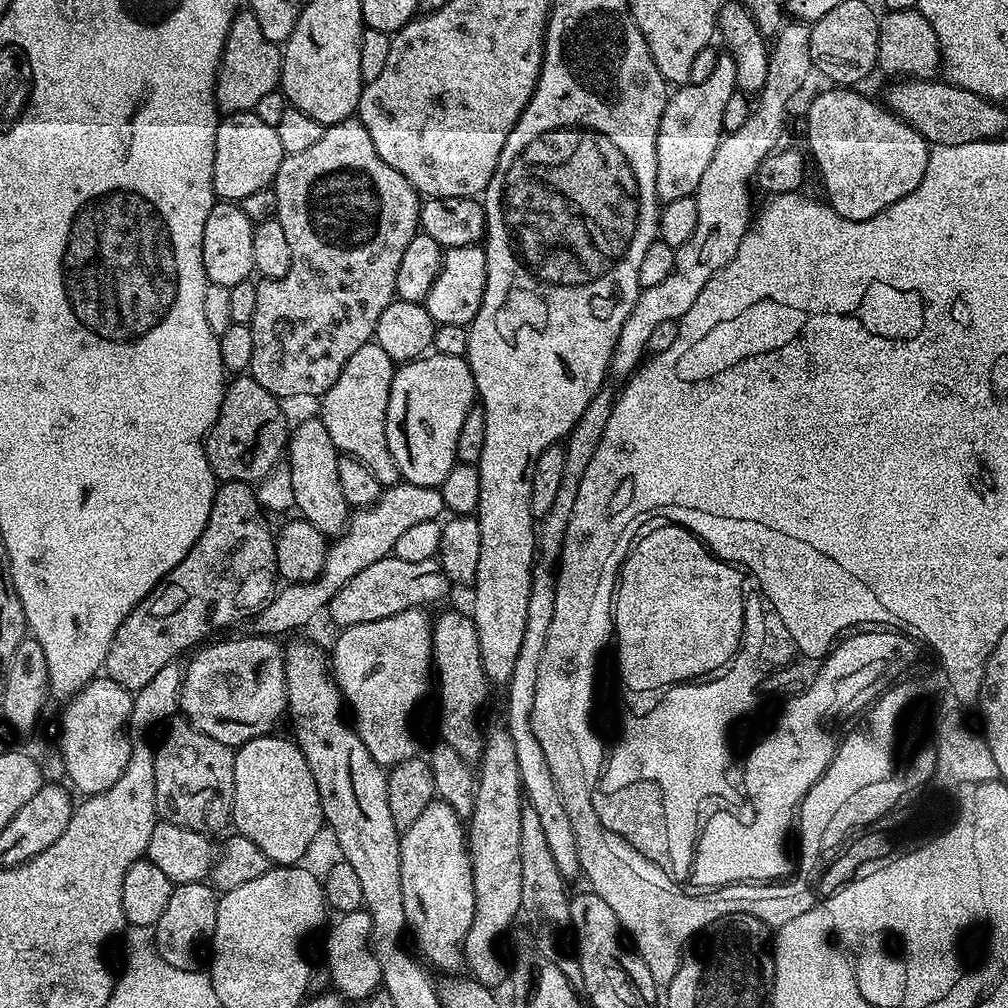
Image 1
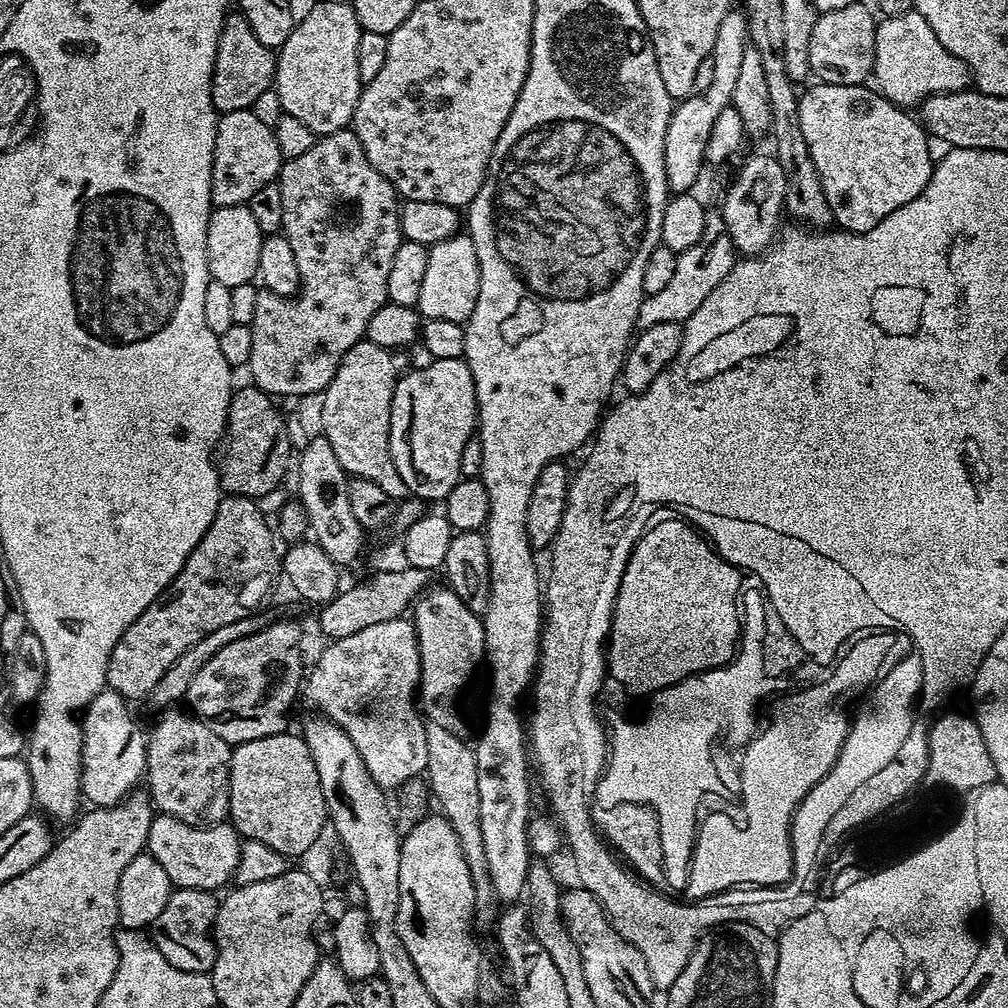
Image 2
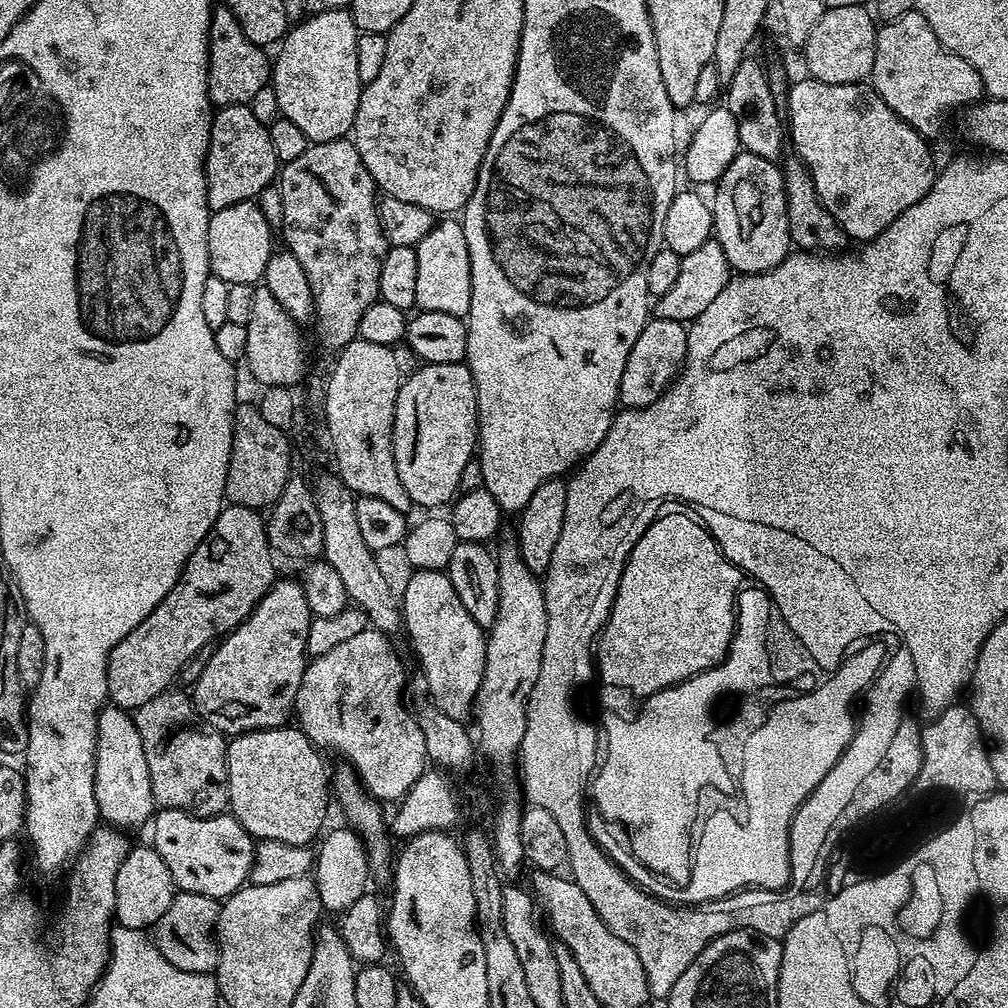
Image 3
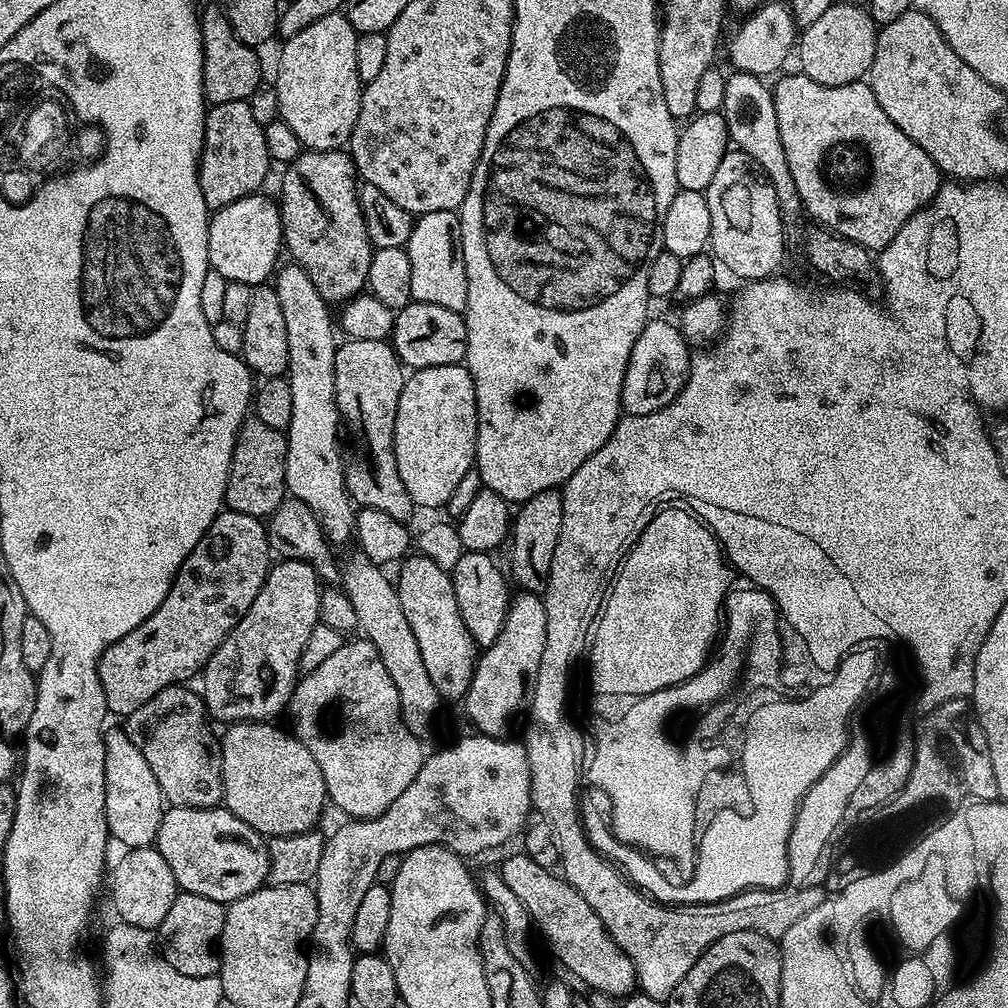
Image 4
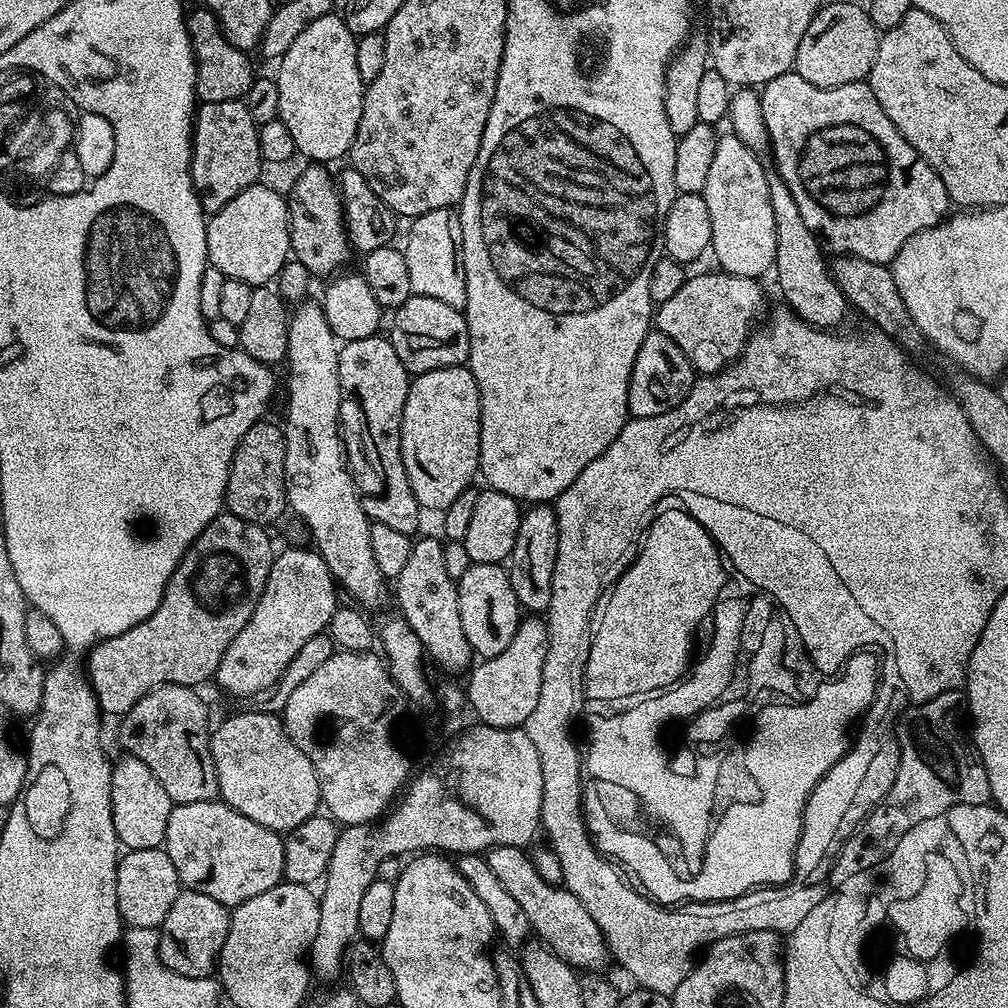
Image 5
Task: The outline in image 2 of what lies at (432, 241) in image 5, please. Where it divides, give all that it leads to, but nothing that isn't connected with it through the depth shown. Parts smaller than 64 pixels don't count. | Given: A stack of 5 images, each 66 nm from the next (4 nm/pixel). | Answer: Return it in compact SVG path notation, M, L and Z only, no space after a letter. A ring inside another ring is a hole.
M466 234L454 235L428 248L426 275L415 310L424 320L443 318L445 322L464 324L474 314L479 285L478 250L474 250L474 242Z

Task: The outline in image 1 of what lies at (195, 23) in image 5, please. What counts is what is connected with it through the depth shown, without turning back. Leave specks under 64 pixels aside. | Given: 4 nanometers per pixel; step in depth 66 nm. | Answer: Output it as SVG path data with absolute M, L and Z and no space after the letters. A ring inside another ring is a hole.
M247 10L237 11L228 37L224 43L224 53L220 56L220 70L216 73L216 107L221 113L250 112L256 109L258 101L280 86L281 45L270 42L258 26L258 18Z

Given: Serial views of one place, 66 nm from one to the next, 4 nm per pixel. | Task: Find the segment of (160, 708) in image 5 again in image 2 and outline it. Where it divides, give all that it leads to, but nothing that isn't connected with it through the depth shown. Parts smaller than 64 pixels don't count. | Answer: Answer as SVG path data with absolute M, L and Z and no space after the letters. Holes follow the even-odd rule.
M172 706L161 711L153 726L147 733L148 767L146 769L146 791L157 813L173 816L190 826L207 828L209 824L223 824L229 819L230 802L230 762L233 745L227 744L206 722L191 711L179 712L179 707Z

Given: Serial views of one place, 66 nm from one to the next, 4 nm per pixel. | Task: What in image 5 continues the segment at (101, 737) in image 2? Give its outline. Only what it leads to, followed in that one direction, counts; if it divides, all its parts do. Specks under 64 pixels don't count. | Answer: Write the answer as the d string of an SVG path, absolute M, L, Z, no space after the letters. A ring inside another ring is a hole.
M127 754L121 755L121 760L118 759L112 766L112 813L114 814L114 830L116 831L116 839L120 841L125 849L131 850L146 850L147 848L159 848L163 845L166 838L166 822L170 818L170 810L174 807L170 794L166 794L166 790L162 790L162 786L158 783L158 778L154 778L154 774L150 774L150 766L146 766L146 762L142 762L136 756Z

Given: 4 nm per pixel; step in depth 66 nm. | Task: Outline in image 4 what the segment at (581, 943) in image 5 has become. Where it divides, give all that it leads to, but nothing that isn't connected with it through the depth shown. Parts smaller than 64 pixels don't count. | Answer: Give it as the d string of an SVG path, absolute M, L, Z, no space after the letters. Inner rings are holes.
M525 854L506 857L501 864L498 864L498 871L502 874L502 882L506 882L506 886L514 890L522 906L526 906L529 921L535 927L536 924L540 927L540 932L544 935L549 950L588 987L588 990L617 998L627 998L637 991L634 962L630 962L630 958L626 958L626 954L616 945L614 938L606 930L602 918L594 914L590 902L586 902L586 898L582 898L582 894L578 894L578 890L574 890L574 886L570 886L563 875L538 866L534 859Z

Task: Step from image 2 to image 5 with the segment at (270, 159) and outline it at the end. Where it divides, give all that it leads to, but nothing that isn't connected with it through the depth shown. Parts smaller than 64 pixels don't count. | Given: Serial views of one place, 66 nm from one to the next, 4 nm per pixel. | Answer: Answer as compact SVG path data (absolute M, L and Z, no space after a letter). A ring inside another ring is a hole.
M243 100L201 103L194 112L192 130L192 185L205 213L222 210L230 198L261 179L262 161L258 150L258 125L250 118Z

